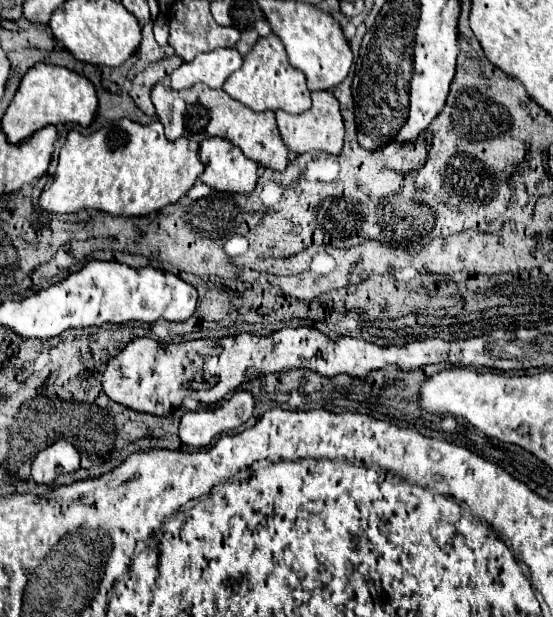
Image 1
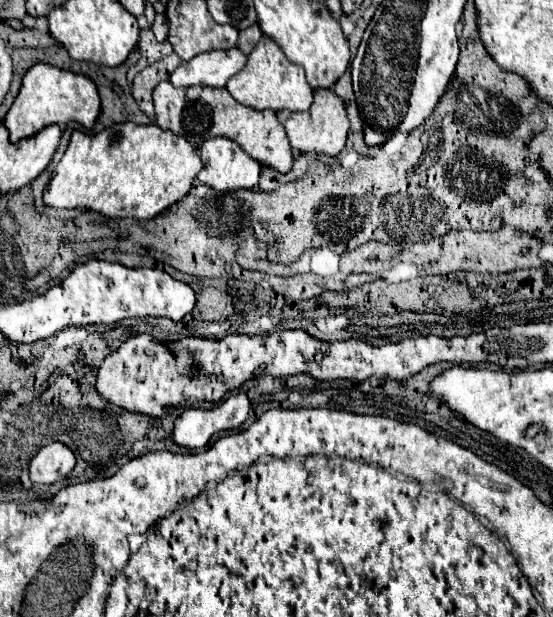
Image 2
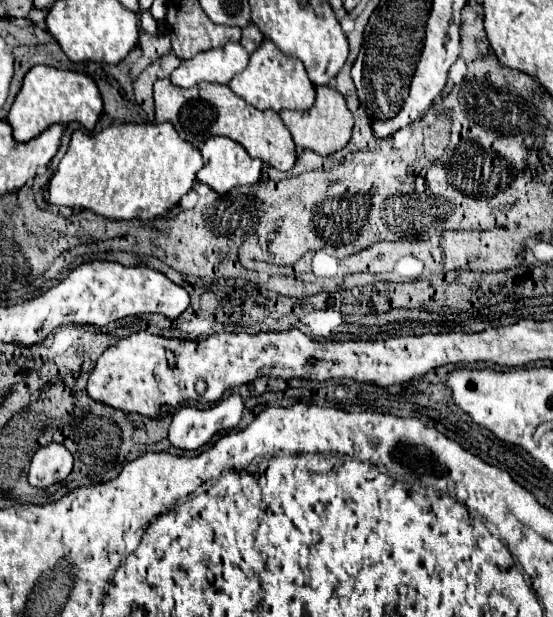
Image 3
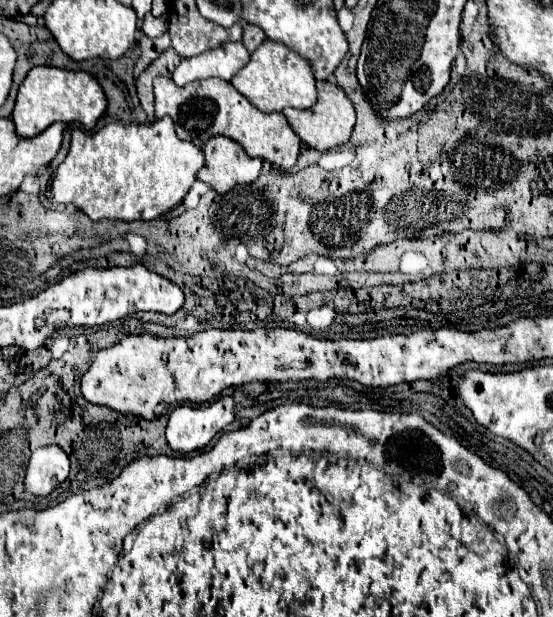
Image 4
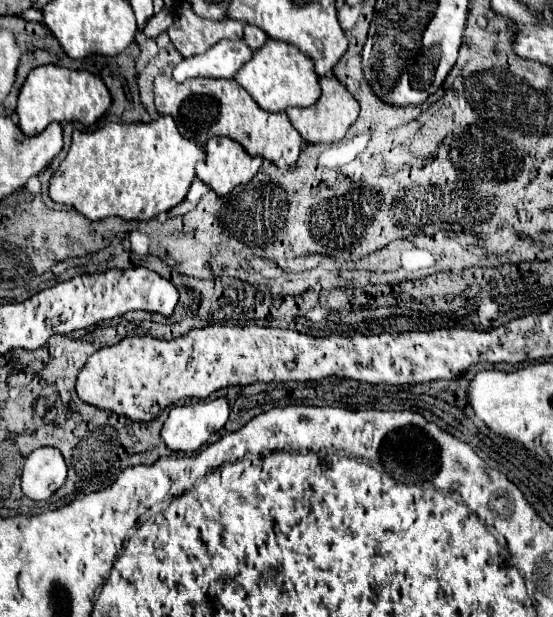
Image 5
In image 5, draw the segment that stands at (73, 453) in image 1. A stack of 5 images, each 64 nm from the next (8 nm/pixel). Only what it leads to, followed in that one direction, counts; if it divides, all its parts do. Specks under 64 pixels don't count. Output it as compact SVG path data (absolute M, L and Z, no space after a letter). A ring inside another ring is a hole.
M36 448L22 470L22 492L32 500L48 500L66 480L66 462L58 448Z

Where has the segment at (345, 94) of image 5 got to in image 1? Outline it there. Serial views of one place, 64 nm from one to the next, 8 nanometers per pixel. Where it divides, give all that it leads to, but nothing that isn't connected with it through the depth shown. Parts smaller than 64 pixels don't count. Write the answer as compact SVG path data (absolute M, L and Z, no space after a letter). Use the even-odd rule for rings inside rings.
M324 90L312 92L312 108L298 114L298 116L292 116L284 110L278 110L276 122L278 122L278 130L282 134L286 148L294 154L304 154L304 152L312 152L312 150L322 150L328 154L340 154L340 150L342 150L344 122L342 122L340 108L338 108L338 102L336 102L332 92L324 92Z

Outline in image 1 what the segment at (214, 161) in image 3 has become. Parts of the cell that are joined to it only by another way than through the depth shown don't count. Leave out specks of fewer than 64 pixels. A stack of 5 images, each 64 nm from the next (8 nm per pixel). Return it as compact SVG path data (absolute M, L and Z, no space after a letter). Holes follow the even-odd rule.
M224 138L204 140L200 144L200 162L204 164L200 180L214 190L250 194L256 186L258 164Z

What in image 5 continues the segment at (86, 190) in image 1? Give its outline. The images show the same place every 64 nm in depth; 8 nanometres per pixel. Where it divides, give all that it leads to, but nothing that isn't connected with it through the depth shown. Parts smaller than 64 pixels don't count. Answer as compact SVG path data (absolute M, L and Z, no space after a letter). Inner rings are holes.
M160 116L146 124L106 124L96 132L74 130L72 146L68 156L62 160L58 170L50 180L50 198L60 204L76 208L90 220L100 220L108 216L118 216L124 220L152 220L160 212L172 210L184 200L192 180L196 178L194 168L204 160L204 150L192 140L186 140L172 116Z

